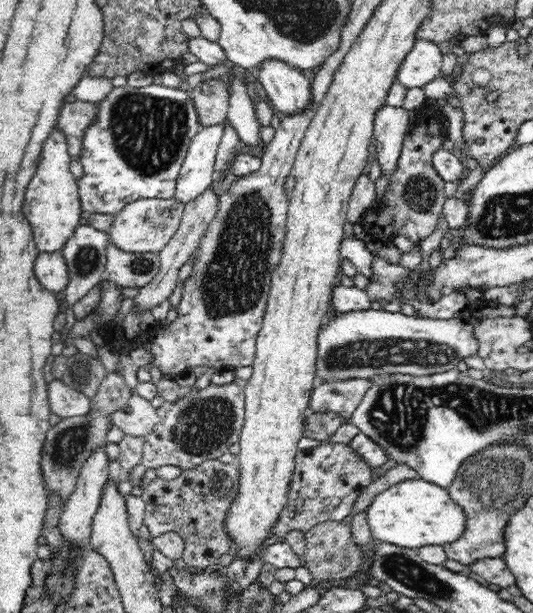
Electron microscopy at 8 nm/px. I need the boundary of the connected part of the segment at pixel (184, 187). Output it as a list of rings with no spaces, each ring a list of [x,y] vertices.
[[[223,123],[202,128],[192,139],[177,179],[174,197],[183,204],[203,194],[215,176],[214,162],[221,138]]]

